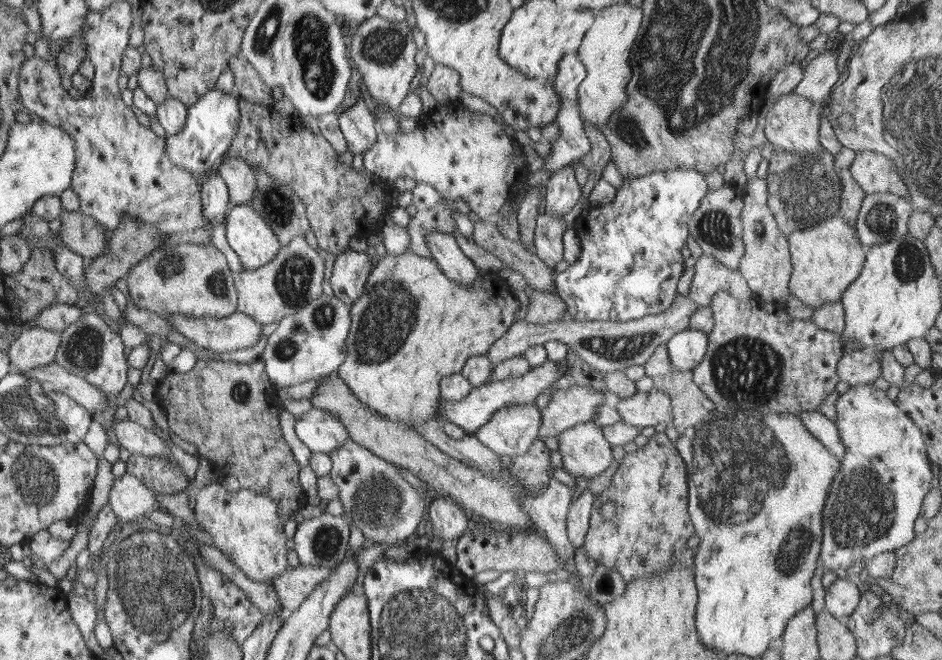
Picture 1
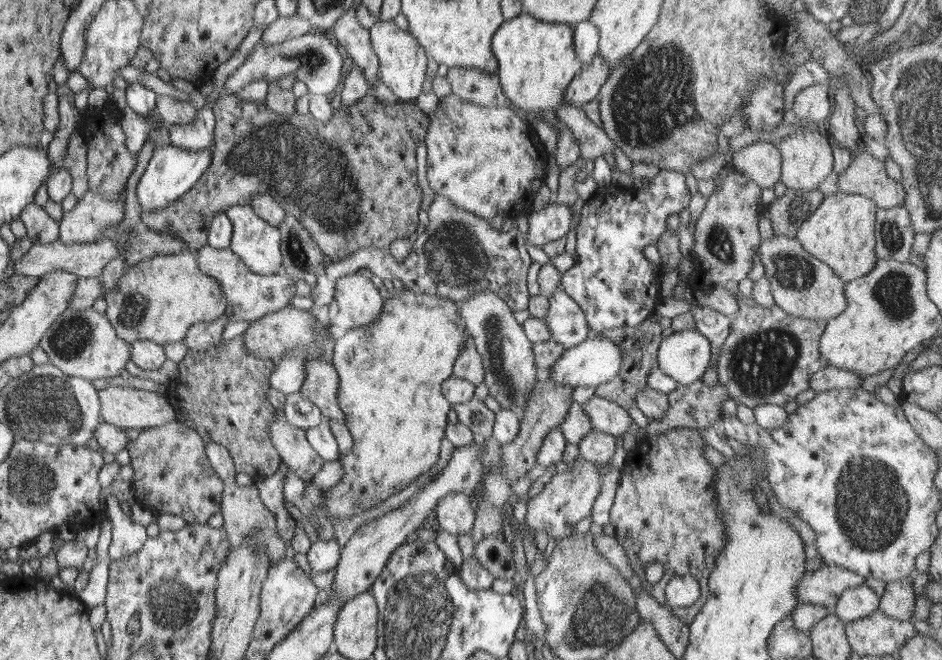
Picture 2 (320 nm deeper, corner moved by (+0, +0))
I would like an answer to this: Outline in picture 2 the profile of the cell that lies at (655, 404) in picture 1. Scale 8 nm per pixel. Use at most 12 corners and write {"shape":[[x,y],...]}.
{"shape":[[592,396],[582,403],[592,431],[613,437],[633,423],[624,407]]}

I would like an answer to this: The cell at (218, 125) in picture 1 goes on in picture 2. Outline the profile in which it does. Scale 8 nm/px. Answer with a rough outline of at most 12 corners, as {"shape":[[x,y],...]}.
{"shape":[[155,147],[135,187],[162,210],[210,166],[208,147]]}

